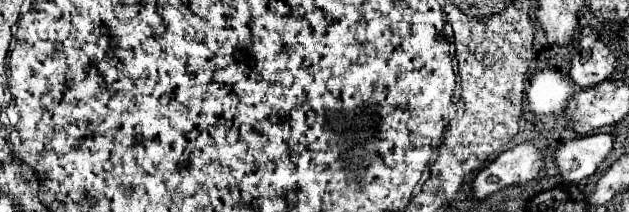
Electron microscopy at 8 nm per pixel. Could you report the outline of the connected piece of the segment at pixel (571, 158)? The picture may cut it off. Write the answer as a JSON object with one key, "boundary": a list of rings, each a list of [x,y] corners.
{"boundary":[[[592,134],[560,144],[556,150],[556,160],[562,178],[566,178],[568,182],[578,182],[592,176],[612,148],[612,134]]]}

